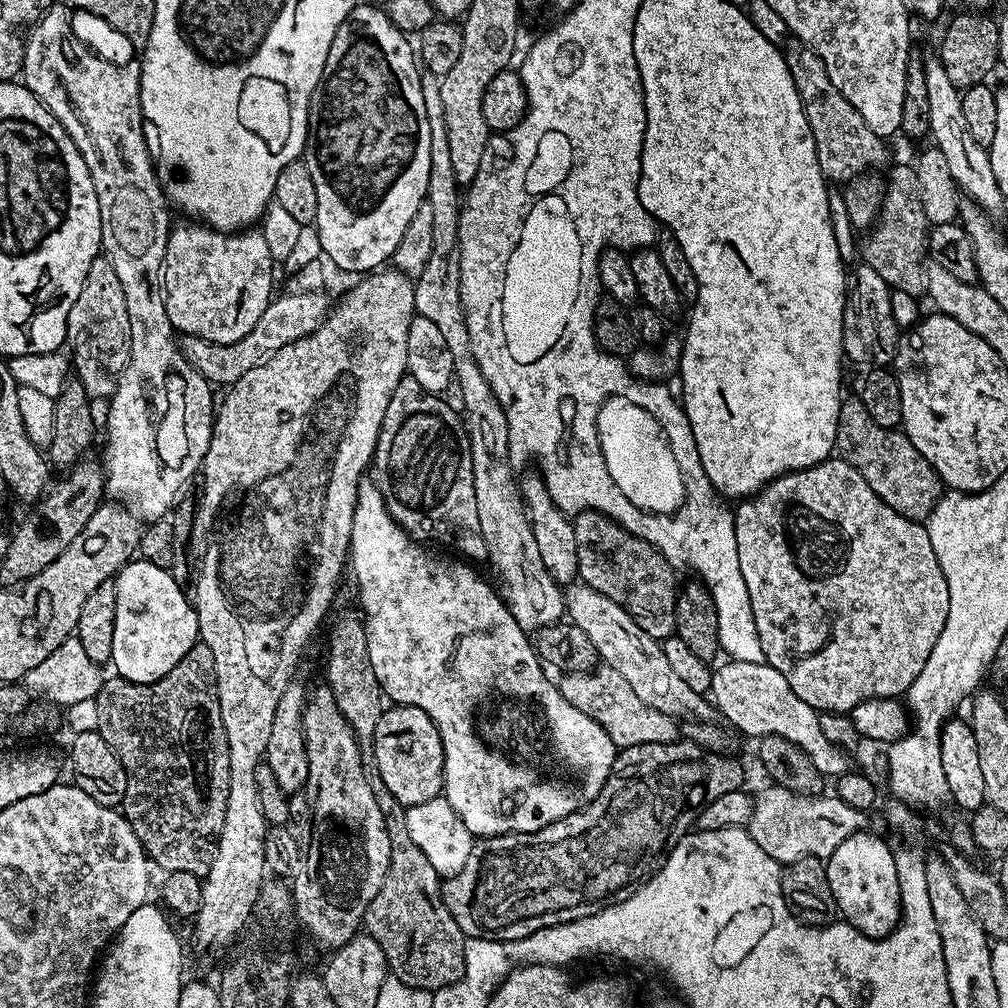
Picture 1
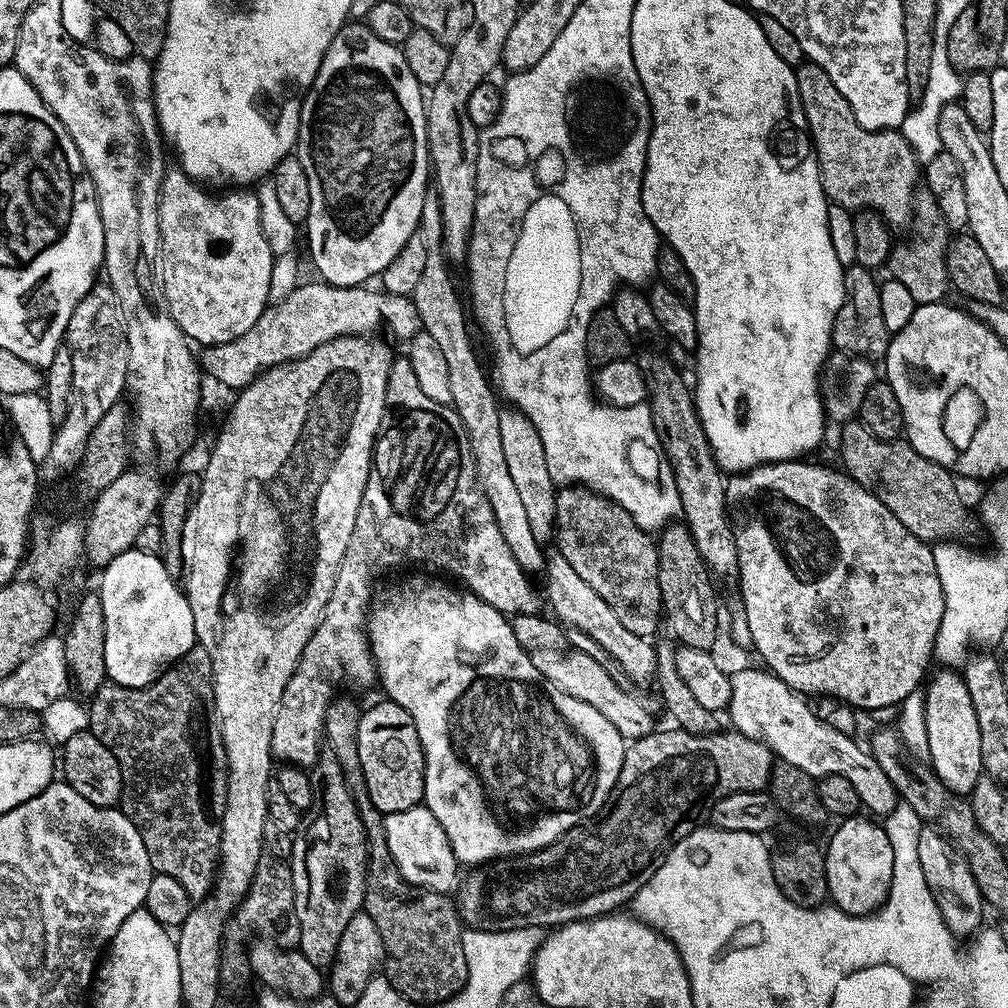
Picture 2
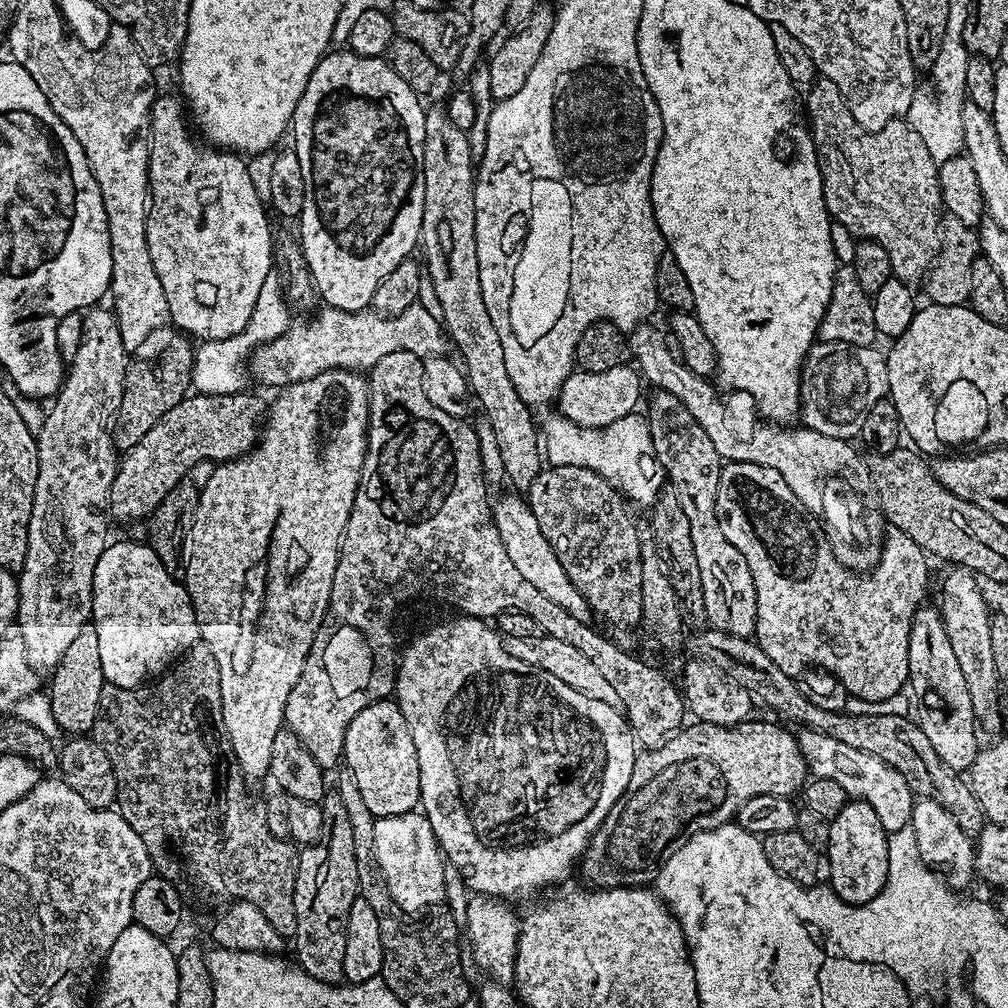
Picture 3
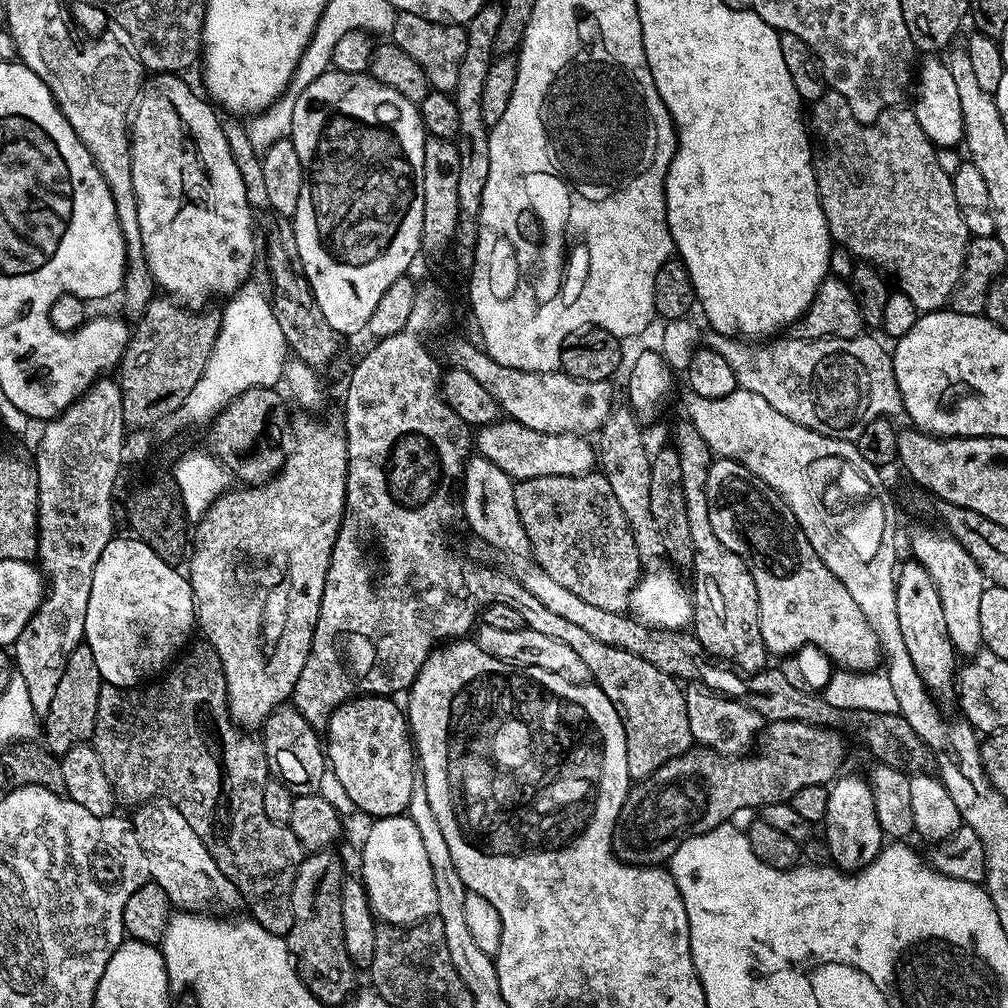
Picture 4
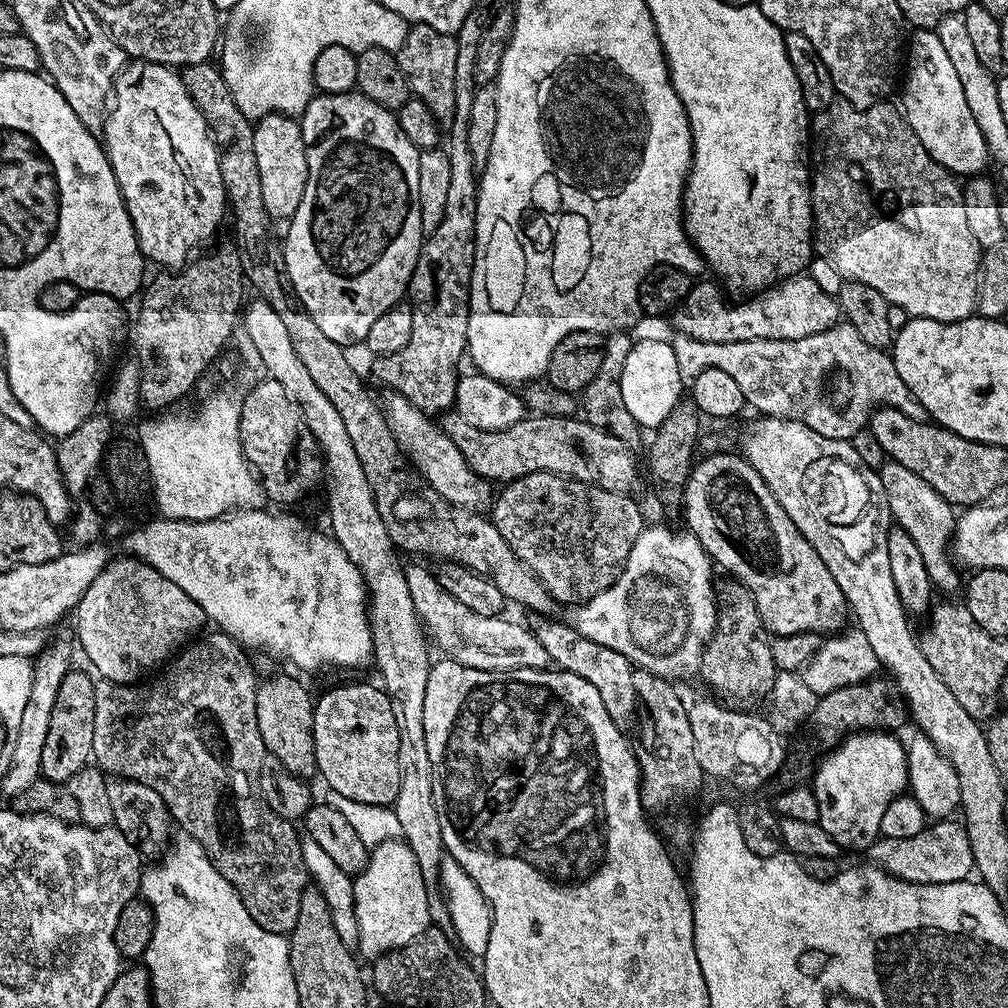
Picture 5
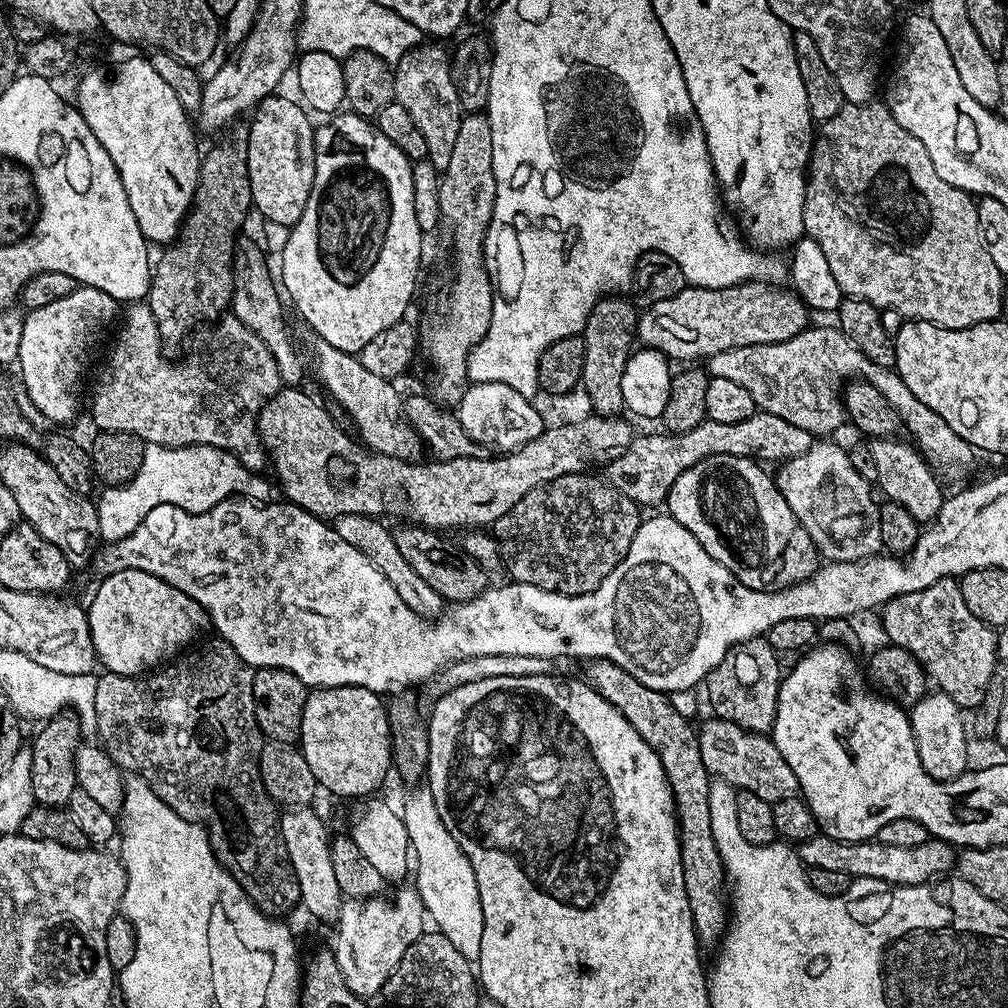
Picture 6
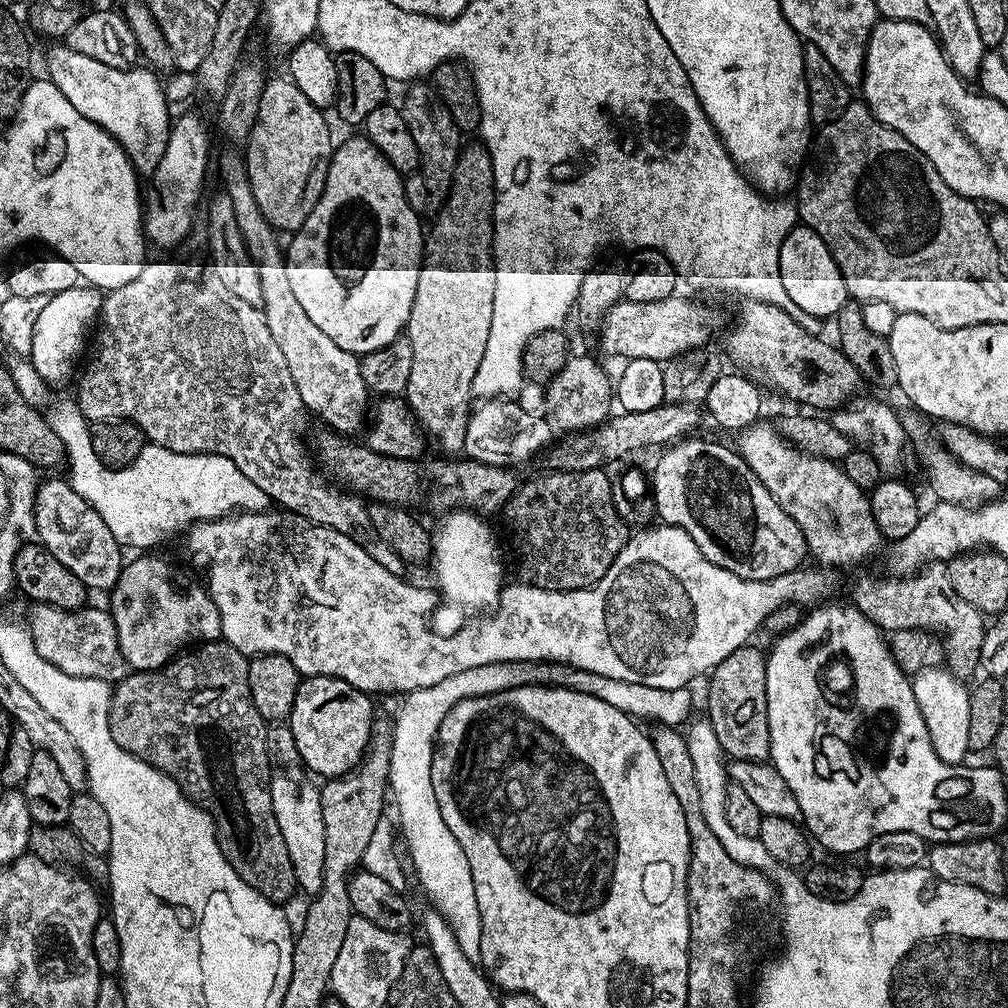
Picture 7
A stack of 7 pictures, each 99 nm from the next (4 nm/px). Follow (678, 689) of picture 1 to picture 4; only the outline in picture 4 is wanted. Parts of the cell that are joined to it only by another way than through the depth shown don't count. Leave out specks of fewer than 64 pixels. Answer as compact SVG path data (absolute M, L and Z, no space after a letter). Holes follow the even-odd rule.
M479 454L469 455L462 468L462 488L464 484L464 520L472 527L472 532L480 540L485 540L500 552L509 552L516 558L524 558L532 547L526 538L526 530L518 518L518 508L514 502L516 484L494 462Z

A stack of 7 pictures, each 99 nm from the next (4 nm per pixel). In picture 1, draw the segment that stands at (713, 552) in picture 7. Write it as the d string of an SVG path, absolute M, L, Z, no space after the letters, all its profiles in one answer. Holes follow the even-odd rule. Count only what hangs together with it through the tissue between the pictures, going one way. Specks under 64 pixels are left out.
M829 458L821 464L779 476L756 495L741 499L737 504L740 505L734 508L734 519L738 566L742 566L742 579L746 582L746 590L750 590L750 610L754 610L754 626L758 630L758 642L766 663L778 670L778 674L790 682L790 690L794 690L794 694L815 708L817 713L848 714L867 700L903 697L914 678L922 674L922 666L926 666L926 658L930 658L930 650L934 650L934 642L938 642L938 634L942 634L942 626L946 626L946 614L950 614L950 586L946 586L946 574L942 574L938 554L934 554L934 546L930 546L927 527L890 510L890 506L870 490L866 478L839 458Z

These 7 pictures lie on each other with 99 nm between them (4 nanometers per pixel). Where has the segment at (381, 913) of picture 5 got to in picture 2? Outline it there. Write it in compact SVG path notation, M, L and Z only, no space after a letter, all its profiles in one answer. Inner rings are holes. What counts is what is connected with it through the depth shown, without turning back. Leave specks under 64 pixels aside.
M417 806L410 810L387 813L384 818L384 829L386 838L383 843L386 845L387 853L396 863L400 877L406 883L421 890L445 894L451 893L457 887L458 861L450 844L450 838L446 836L442 822L438 822L438 818L434 818L434 814L429 808Z

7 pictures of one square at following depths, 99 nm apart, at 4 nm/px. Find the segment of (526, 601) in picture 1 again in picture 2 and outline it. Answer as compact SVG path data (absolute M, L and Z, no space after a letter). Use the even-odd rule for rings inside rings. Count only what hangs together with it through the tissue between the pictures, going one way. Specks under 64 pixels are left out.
M429 194L425 198L418 232L428 243L429 250L426 254L426 266L422 269L422 278L411 298L421 316L423 331L428 332L434 342L438 342L442 355L446 357L446 367L450 374L451 407L462 418L462 426L466 426L466 434L472 439L476 477L486 502L490 502L490 510L494 510L498 530L502 530L502 538L506 538L506 546L510 546L510 554L514 554L518 566L522 566L529 574L535 574L539 568L541 571L545 567L546 552L540 549L543 547L541 541L534 538L534 530L530 530L530 518L526 518L526 509L518 495L510 469L506 466L506 453L502 450L502 429L498 426L502 404L493 381L490 376L488 381L488 376L476 357L476 348L468 333L468 320L464 317L466 304L465 301L464 304L460 301L460 292L452 281L451 270L448 269L449 261L440 249L444 235L439 196Z

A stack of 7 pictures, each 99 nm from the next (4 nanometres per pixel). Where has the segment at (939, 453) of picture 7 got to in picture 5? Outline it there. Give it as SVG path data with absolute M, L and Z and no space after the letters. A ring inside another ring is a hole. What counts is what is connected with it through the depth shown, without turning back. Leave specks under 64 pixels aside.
M847 322L800 339L750 339L748 342L716 343L698 342L684 333L677 333L674 338L670 343L678 361L679 374L685 380L691 380L710 368L723 370L737 383L745 403L758 410L759 415L800 421L823 437L851 440L867 427L869 418L878 407L900 409L902 414L914 421L925 421L928 416L922 404L910 394L906 382L899 377L891 355L885 349L866 345L859 337L858 330Z

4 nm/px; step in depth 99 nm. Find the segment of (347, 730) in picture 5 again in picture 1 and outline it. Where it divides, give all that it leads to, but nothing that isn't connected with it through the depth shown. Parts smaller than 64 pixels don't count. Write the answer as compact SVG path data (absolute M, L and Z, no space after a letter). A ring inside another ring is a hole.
M409 704L388 707L381 711L370 737L383 791L389 792L401 806L437 799L444 786L444 747L430 714Z

